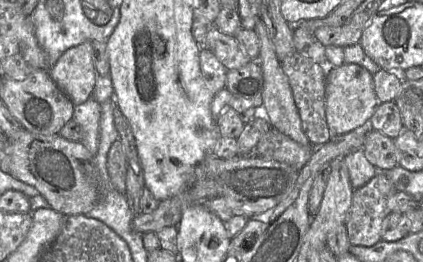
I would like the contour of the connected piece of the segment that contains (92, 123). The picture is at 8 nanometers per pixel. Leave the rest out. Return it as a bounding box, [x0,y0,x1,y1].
[72,97,101,155]

